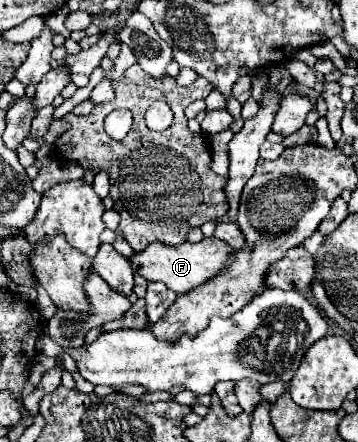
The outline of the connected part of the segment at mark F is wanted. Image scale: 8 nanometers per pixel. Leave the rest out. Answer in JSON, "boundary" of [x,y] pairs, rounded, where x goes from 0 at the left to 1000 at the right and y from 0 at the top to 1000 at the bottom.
{"boundary":[[[592,536],[592,541],[564,541],[553,550],[514,545],[508,554],[492,554],[492,559],[475,559],[458,550],[419,550],[397,572],[380,572],[363,590],[369,590],[374,613],[385,622],[397,622],[402,631],[453,636],[453,640],[464,640],[469,654],[508,667],[508,663],[525,663],[525,658],[570,645],[575,636],[598,631],[626,604],[637,604],[637,595],[648,595],[654,577],[659,577],[659,563],[637,559],[637,550]]]}

